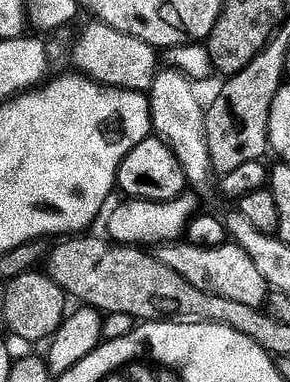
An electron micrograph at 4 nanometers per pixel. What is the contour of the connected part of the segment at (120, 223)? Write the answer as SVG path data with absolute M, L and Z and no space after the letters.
M185 192L180 197L163 202L130 199L122 200L123 202L119 204L108 203L100 217L94 219L93 226L96 228L94 231L99 234L104 233L110 241L118 245L138 248L153 248L151 246L173 242L186 235L189 224L200 211L199 200L191 193L193 192Z

